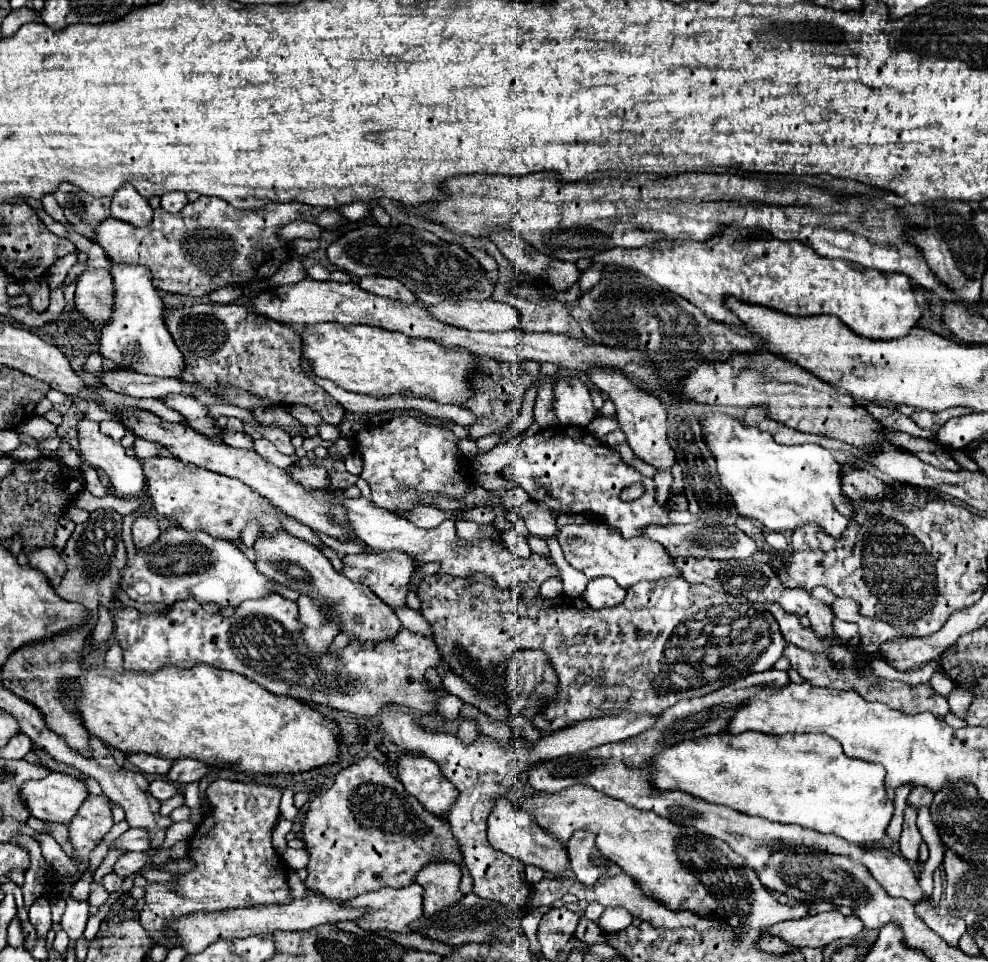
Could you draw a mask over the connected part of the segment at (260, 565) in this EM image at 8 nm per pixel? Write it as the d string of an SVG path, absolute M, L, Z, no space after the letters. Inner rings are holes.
M277 530L273 536L261 534L255 544L255 566L261 574L269 576L271 580L277 580L279 584L285 584L293 590L299 588L301 594L309 594L311 598L333 602L337 620L341 622L341 632L347 632L351 640L367 642L367 640L391 640L399 628L401 622L395 616L395 612L383 604L365 584L355 584L343 574L339 574L331 562L323 556L321 550L311 546L309 542L291 536L287 530Z

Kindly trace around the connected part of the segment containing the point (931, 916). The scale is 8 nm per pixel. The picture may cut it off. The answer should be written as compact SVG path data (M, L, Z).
M927 902L917 904L917 914L925 920L925 924L937 932L945 942L957 946L959 938L965 934L965 920L963 918L953 918L953 916L939 916Z

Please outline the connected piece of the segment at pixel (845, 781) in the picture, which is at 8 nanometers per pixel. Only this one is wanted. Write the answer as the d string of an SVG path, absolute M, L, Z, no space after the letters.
M743 732L737 736L715 734L683 740L657 756L653 786L661 792L681 790L711 804L729 806L741 814L761 816L771 822L797 824L821 834L837 834L861 846L877 844L893 816L893 802L885 794L885 768L845 756L841 744L825 734L761 736L761 732Z

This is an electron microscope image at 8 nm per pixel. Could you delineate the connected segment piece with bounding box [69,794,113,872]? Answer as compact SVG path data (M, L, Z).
M89 796L79 814L71 820L69 832L71 832L71 844L77 850L77 856L73 862L79 866L81 872L87 872L89 864L89 852L97 846L97 840L101 840L113 826L109 798L107 796Z

